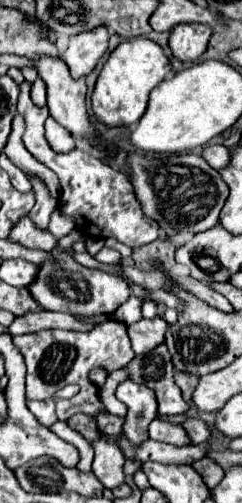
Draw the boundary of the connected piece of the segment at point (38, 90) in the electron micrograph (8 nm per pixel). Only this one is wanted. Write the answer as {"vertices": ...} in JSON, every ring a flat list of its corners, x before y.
{"vertices":[[36,78,36,82,32,84,32,102,36,106,46,106,46,84,42,82,42,78]]}

